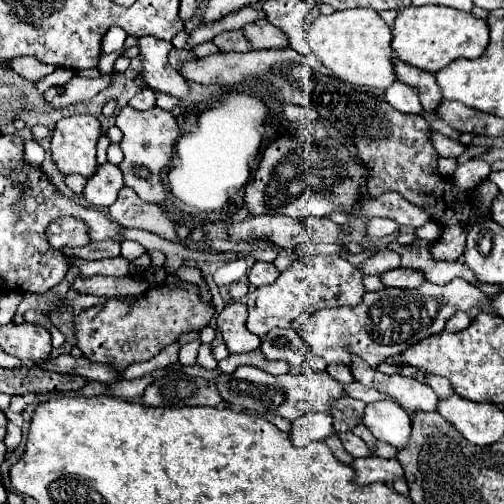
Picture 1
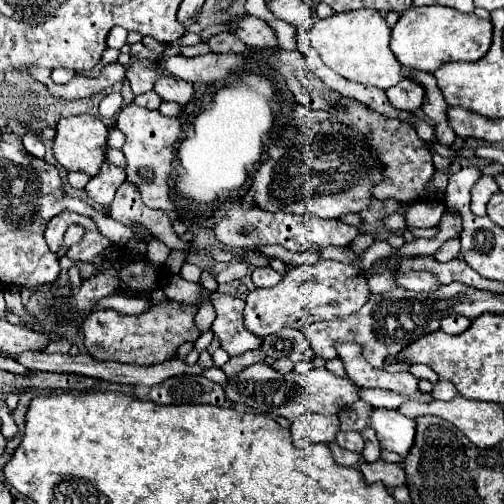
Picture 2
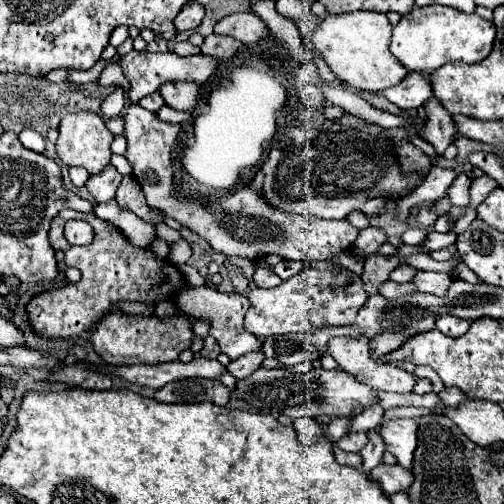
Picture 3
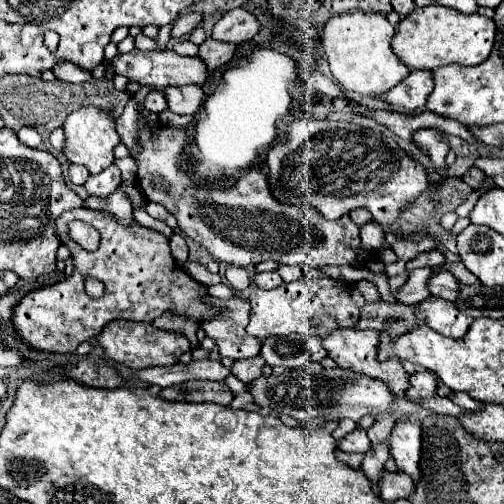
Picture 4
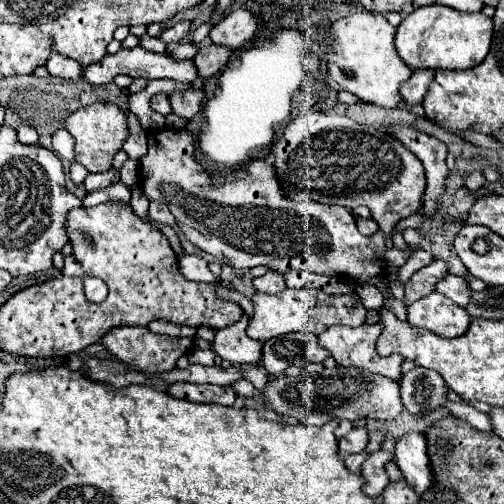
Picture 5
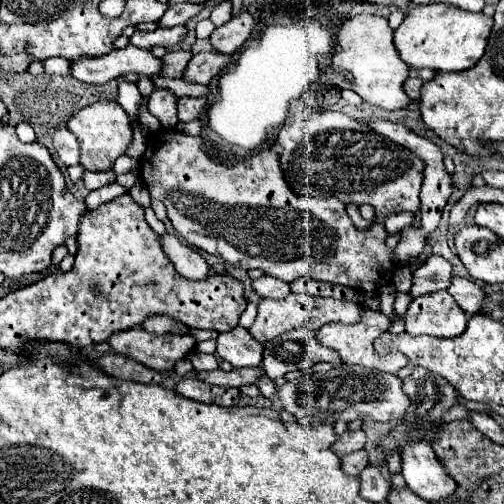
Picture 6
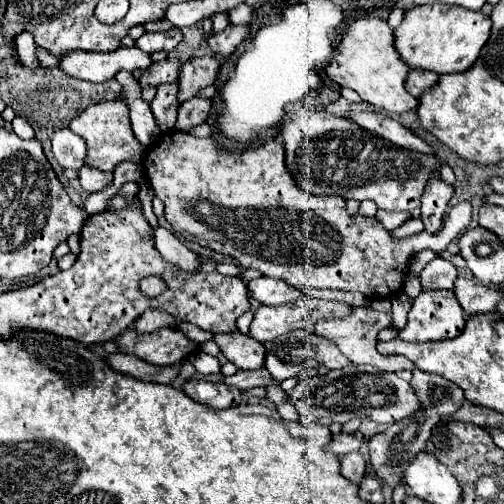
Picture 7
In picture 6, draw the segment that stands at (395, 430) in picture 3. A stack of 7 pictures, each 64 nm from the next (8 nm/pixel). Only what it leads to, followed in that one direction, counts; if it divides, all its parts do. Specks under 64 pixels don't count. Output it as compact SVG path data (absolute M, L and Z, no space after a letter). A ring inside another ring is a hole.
M414 440L400 448L402 476L406 486L428 502L436 502L454 492L452 480L432 454L428 440Z

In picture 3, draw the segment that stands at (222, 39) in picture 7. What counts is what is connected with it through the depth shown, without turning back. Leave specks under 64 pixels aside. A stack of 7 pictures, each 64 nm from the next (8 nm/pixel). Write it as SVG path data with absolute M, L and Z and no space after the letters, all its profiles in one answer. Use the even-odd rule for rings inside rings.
M238 12L238 14L230 14L226 18L222 18L216 26L214 26L216 34L224 34L224 36L232 36L236 40L240 40L242 44L254 44L264 40L270 32L268 26L252 12Z

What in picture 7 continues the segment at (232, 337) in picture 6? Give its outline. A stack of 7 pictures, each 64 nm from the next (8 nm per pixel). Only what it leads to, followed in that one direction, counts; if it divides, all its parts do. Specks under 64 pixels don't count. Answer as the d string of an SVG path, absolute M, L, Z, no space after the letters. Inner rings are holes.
M228 332L216 334L214 342L218 344L220 352L240 370L256 370L264 366L264 346L242 332Z

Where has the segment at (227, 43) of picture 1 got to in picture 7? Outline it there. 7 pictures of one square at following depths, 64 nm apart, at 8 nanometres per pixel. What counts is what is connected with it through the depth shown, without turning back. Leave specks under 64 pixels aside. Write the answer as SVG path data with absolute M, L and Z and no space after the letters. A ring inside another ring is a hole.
M200 56L184 62L178 78L180 84L178 100L184 102L188 98L194 98L200 88L214 84L218 70L220 70L220 60L216 56Z

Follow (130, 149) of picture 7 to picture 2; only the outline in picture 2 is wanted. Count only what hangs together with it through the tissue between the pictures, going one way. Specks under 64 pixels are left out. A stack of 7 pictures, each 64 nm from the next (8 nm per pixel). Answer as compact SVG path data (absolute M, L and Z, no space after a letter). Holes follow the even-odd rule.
M78 114L78 116L68 116L62 118L56 124L56 136L54 136L54 156L58 160L58 164L62 168L66 168L68 172L76 170L76 172L86 172L88 176L96 176L106 152L106 136L108 130L102 124L100 118L94 118L90 114Z

